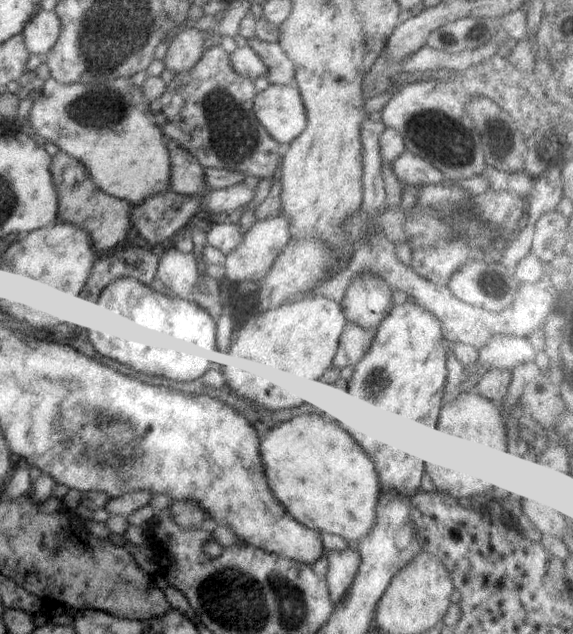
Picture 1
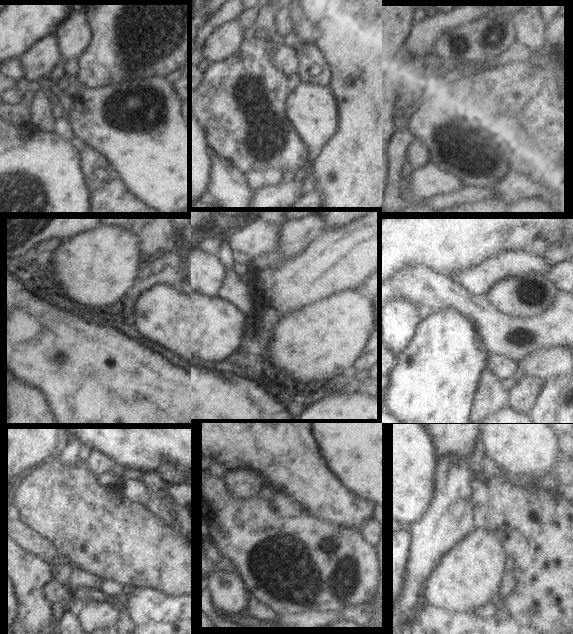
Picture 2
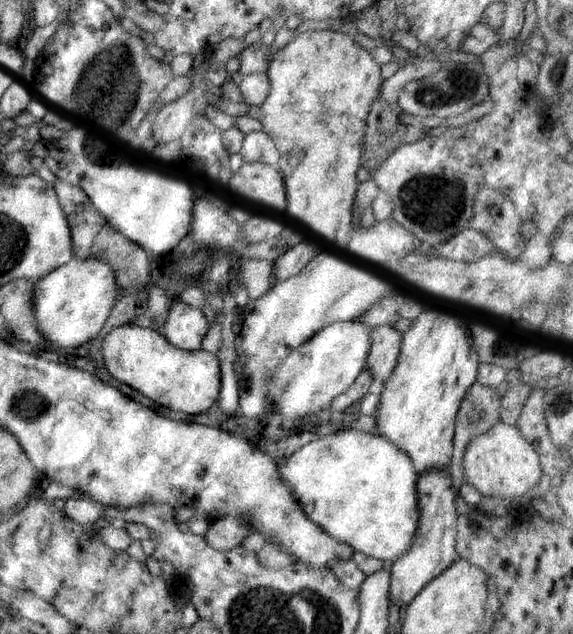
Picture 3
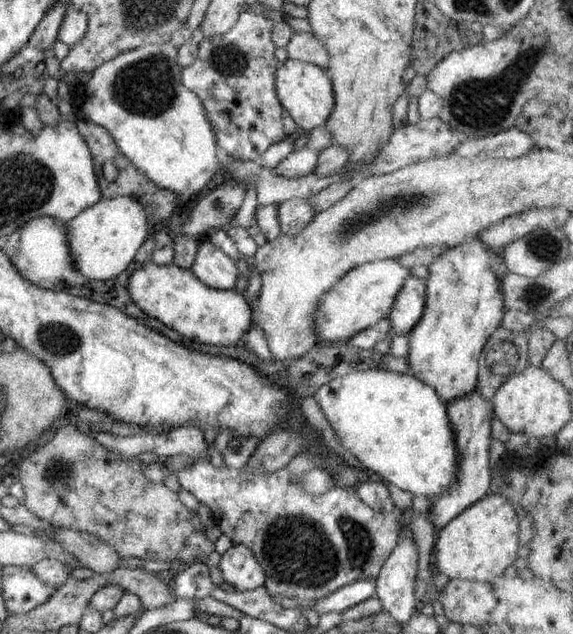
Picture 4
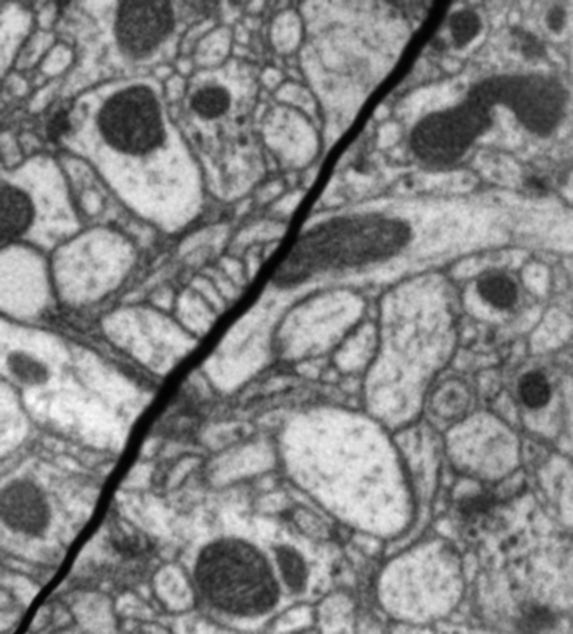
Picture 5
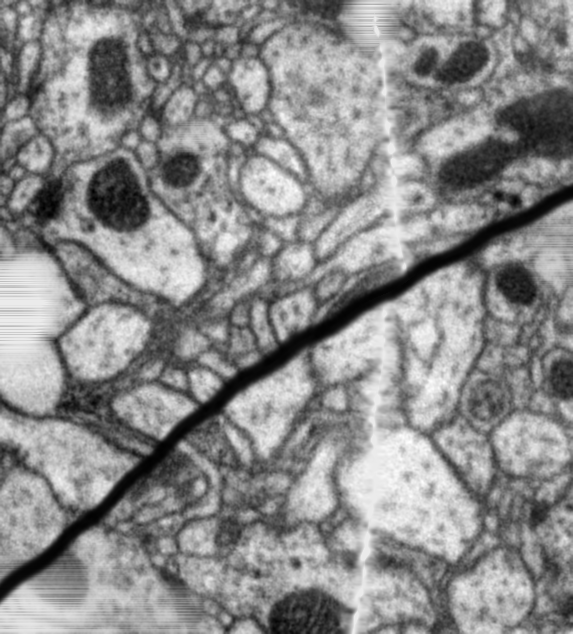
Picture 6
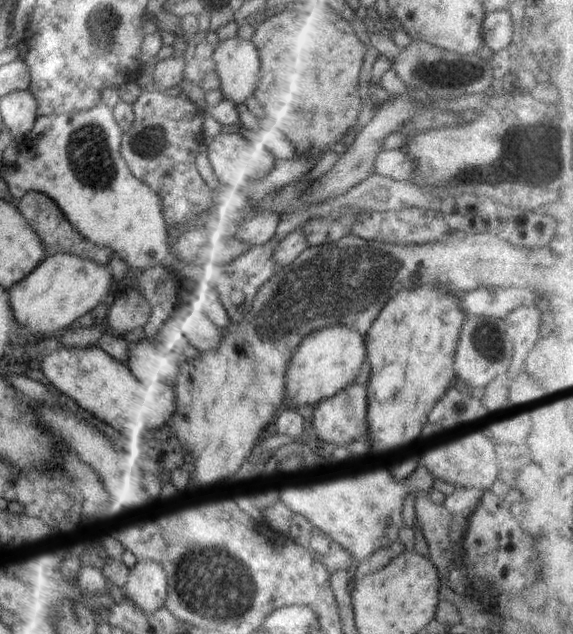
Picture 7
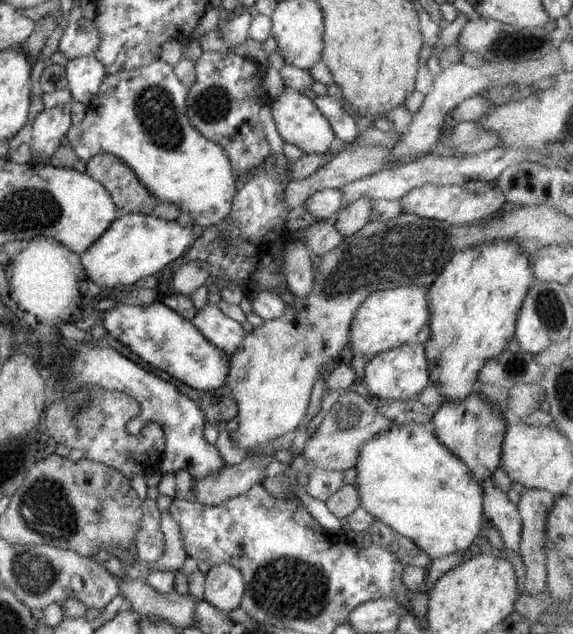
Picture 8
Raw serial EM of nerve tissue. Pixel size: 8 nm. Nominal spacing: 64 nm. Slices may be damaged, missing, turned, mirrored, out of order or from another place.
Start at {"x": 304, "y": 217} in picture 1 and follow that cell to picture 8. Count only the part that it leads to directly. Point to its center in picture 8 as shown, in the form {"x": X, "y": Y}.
{"x": 373, "y": 35}

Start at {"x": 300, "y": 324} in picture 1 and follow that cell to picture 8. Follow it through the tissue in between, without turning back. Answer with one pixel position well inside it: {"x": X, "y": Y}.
{"x": 390, "y": 318}

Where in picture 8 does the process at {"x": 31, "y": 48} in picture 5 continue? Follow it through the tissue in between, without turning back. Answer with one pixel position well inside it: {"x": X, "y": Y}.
{"x": 81, "y": 38}

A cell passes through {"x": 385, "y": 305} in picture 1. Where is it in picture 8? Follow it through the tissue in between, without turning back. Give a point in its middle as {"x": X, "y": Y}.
{"x": 400, "y": 374}

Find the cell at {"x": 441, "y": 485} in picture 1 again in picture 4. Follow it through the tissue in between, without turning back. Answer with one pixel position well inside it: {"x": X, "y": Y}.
{"x": 536, "y": 404}

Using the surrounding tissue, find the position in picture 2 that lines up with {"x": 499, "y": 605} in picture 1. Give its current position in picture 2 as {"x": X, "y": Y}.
{"x": 550, "y": 578}

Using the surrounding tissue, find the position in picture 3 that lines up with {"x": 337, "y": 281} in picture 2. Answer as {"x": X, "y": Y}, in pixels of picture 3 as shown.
{"x": 320, "y": 318}

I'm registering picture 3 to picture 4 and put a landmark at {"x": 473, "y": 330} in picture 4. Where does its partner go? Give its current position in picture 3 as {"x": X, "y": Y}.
{"x": 450, "y": 386}

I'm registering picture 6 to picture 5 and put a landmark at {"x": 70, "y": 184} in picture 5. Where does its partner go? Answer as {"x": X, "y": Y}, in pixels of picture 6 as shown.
{"x": 63, "y": 269}

